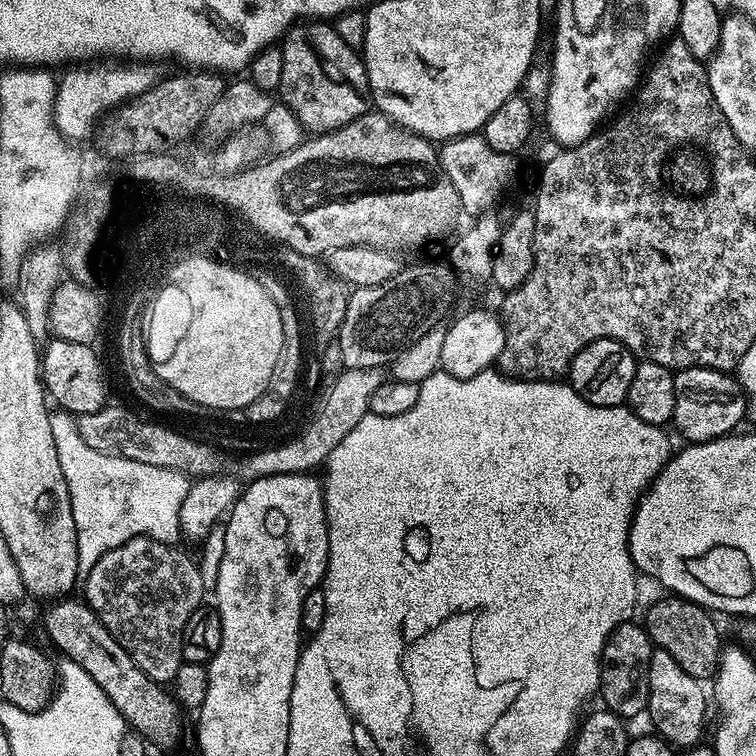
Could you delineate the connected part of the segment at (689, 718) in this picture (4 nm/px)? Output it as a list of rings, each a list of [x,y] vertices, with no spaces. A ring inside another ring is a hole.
[[[656,648],[648,662],[646,687],[646,716],[652,719],[653,726],[657,728],[653,729],[677,750],[697,747],[701,743],[700,735],[704,732],[704,715],[708,712],[708,704],[710,708],[705,685],[686,674],[686,670],[682,670],[682,666],[678,666],[678,662],[674,662],[674,658],[666,654],[666,650]]]

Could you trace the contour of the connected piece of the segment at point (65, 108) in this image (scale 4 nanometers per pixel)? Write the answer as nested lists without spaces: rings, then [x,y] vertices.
[[[88,62],[83,66],[72,66],[67,69],[68,72],[63,77],[59,77],[56,85],[56,101],[54,102],[54,118],[58,130],[70,142],[76,140],[84,140],[93,135],[94,126],[92,123],[96,119],[107,117],[113,110],[119,109],[121,106],[135,101],[142,97],[149,88],[157,83],[158,77],[151,63],[148,62]]]

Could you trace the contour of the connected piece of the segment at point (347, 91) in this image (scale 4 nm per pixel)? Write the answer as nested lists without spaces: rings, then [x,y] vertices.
[[[297,22],[284,33],[279,47],[282,50],[282,82],[278,92],[284,95],[281,96],[282,103],[293,112],[304,130],[312,134],[332,132],[369,111],[370,93],[363,55],[357,49],[346,46],[331,23]]]

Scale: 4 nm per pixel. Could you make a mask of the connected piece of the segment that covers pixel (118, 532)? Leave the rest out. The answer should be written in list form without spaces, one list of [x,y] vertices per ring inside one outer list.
[[[63,410],[53,415],[52,429],[58,446],[58,462],[62,462],[62,474],[66,474],[66,486],[72,499],[81,574],[87,574],[102,554],[135,536],[172,542],[175,536],[181,535],[180,511],[190,487],[189,477],[169,468],[146,466],[146,462],[101,454],[94,446],[86,444],[77,421]]]

